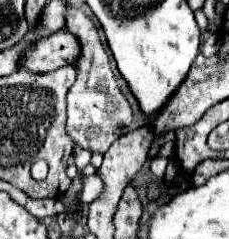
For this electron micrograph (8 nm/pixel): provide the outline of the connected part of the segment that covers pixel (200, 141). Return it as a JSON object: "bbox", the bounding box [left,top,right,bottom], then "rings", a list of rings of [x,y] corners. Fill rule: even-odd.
{"bbox":[177,108,213,172],"rings":[[[211,108],[193,126],[177,130],[177,158],[185,172],[193,172],[199,162],[213,158],[213,150],[207,146],[209,132],[211,132]]]}

